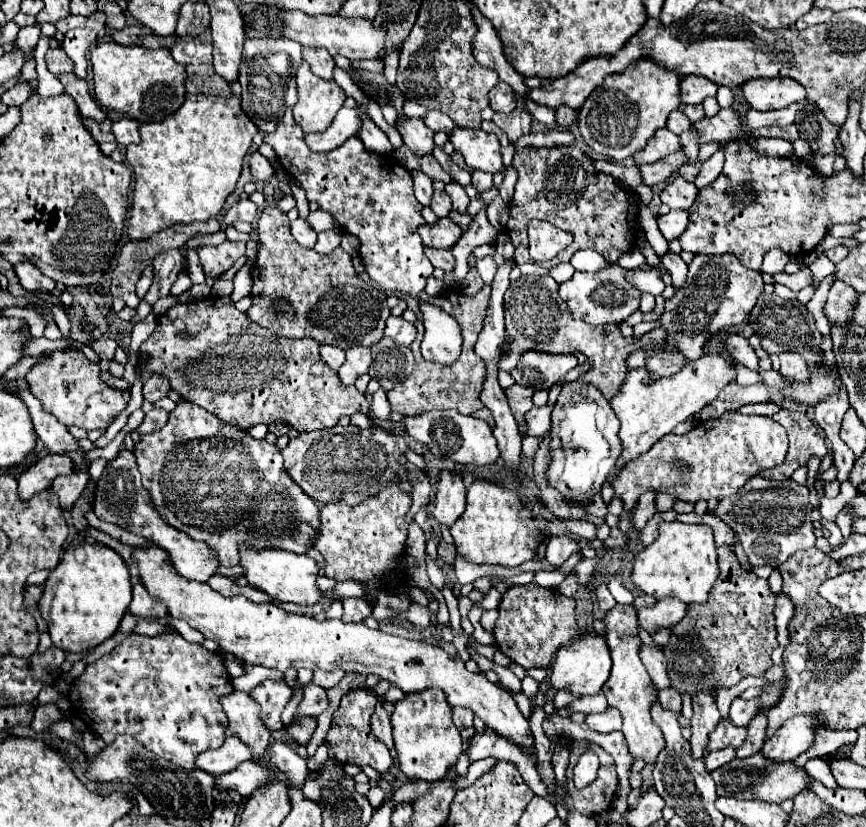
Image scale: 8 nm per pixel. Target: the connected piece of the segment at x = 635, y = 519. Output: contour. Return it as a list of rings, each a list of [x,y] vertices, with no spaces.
[[[647,491],[641,495],[639,503],[635,505],[635,511],[633,511],[633,517],[631,517],[631,523],[635,529],[641,531],[641,527],[645,527],[647,519],[651,519],[651,515],[655,515],[655,505],[653,505],[653,497],[655,493],[653,491]]]

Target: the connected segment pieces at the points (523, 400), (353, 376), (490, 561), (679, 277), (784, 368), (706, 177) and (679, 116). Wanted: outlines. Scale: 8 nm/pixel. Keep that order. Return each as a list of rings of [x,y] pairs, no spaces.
[[[513,385],[513,387],[503,389],[503,391],[505,391],[507,401],[509,401],[509,405],[511,405],[511,411],[513,411],[515,419],[517,419],[517,423],[521,425],[521,431],[523,431],[523,429],[525,429],[525,427],[523,427],[523,415],[525,415],[525,413],[527,413],[527,411],[533,407],[533,403],[531,403],[533,389]]]
[[[349,347],[345,351],[347,359],[339,369],[339,379],[343,385],[353,385],[357,381],[357,377],[367,373],[367,369],[371,365],[369,351],[371,351],[369,347]]]
[[[479,479],[469,487],[465,513],[451,525],[451,535],[457,553],[469,563],[517,567],[531,559],[545,559],[545,547],[551,531],[549,521],[527,509],[517,491]]]
[[[669,251],[667,255],[661,257],[661,265],[671,273],[675,291],[681,289],[683,283],[685,283],[685,279],[687,279],[687,263],[679,255],[675,255],[673,251]]]
[[[781,351],[779,359],[781,359],[781,375],[785,375],[787,379],[809,379],[807,363],[797,351]]]
[[[719,149],[719,151],[709,159],[709,161],[705,161],[705,163],[703,163],[701,173],[699,173],[699,177],[695,179],[697,187],[699,187],[699,189],[703,189],[703,187],[707,187],[709,183],[713,183],[713,181],[719,177],[721,169],[723,169],[723,151]]]
[[[681,109],[671,111],[671,115],[667,119],[667,129],[669,131],[673,131],[675,135],[681,135],[683,131],[689,131],[689,127],[691,127],[691,123],[689,123],[689,119],[685,119],[685,115],[683,115]]]

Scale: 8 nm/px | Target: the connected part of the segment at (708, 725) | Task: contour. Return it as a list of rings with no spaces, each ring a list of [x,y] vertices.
[[[705,691],[705,695],[693,695],[693,719],[691,719],[691,757],[701,759],[709,743],[709,733],[717,727],[721,715],[715,705],[715,697]]]

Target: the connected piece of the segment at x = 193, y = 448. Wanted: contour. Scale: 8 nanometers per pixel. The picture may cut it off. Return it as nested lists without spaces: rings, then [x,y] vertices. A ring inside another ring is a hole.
[[[177,401],[177,407],[169,413],[167,425],[157,433],[141,437],[141,443],[135,445],[135,457],[143,487],[151,493],[157,513],[171,527],[197,541],[209,543],[217,551],[221,565],[235,567],[239,563],[237,547],[241,543],[277,547],[291,553],[305,553],[311,549],[319,507],[289,479],[289,475],[285,475],[277,445],[271,445],[265,439],[257,441],[247,431],[221,423],[221,419],[189,401]]]

